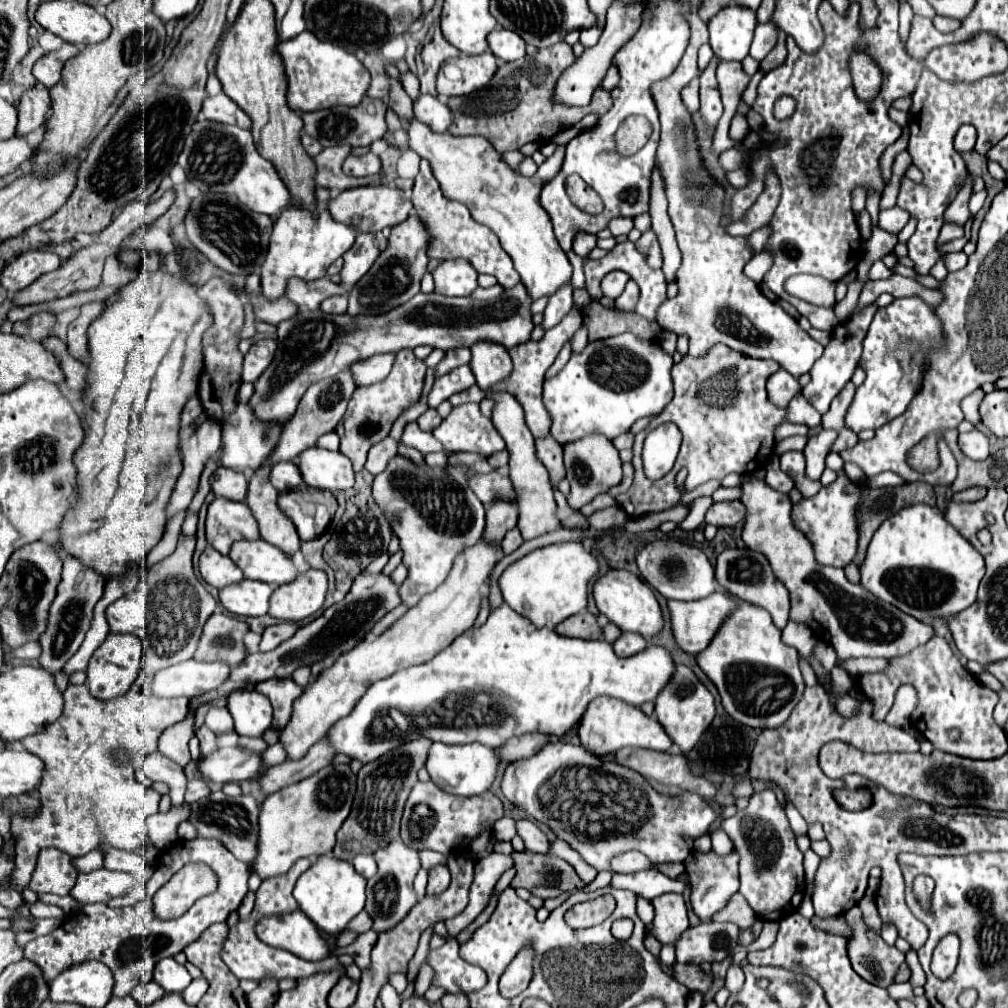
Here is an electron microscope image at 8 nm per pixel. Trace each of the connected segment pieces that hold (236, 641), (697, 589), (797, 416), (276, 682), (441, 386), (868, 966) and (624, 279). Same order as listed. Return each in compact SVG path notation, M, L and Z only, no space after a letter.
M215 612L203 626L203 634L193 658L199 662L223 660L229 666L241 664L247 656L243 646L243 636L247 634L247 630L249 626L245 622Z
M653 540L637 554L641 576L665 598L671 600L699 600L715 592L715 570L707 556L689 544L677 540Z
M801 392L787 404L787 422L797 422L797 424L807 424L809 428L817 428L821 422L821 414L801 396Z
M271 678L267 682L259 682L257 690L271 698L273 722L271 728L281 730L291 718L291 704L297 696L301 696L303 688L293 682L293 678Z
M459 366L455 370L451 370L449 374L441 376L435 380L433 390L427 396L427 402L431 408L437 408L443 400L447 400L451 394L463 392L467 388L471 388L475 384L475 376L471 372L469 366Z
M859 906L847 910L845 918L853 928L853 938L849 940L849 958L853 970L857 970L863 980L887 988L893 982L899 966L905 962L905 954L901 954L895 946L887 946L875 932L865 930Z
M619 270L617 272L609 272L603 278L603 296L617 298L623 292L623 288L625 288L627 282L629 282L629 276L625 272L619 272Z

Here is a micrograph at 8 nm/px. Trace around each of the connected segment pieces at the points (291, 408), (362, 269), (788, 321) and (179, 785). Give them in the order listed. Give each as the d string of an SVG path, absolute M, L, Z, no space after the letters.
M521 282L511 290L503 290L499 298L485 302L421 292L383 316L353 318L349 314L331 316L321 310L299 310L297 316L277 326L277 354L255 382L255 394L249 404L259 420L283 420L295 414L299 400L311 384L349 370L355 362L361 362L373 354L399 352L403 348L415 348L421 344L449 350L471 346L479 340L491 340L511 348L527 342L533 326L531 296Z
M359 234L355 238L355 244L343 254L345 266L341 270L343 284L353 286L367 270L373 266L375 258L379 256L379 248L375 246L375 236L373 234Z
M687 14L687 24L691 26L691 40L677 70L667 80L659 80L651 86L661 122L655 166L663 180L669 202L669 218L675 226L677 242L683 254L675 280L679 292L673 300L659 306L657 324L667 332L687 336L691 356L701 356L713 344L723 342L751 358L771 358L779 362L783 370L799 378L813 368L824 347L815 342L781 306L767 300L759 286L743 274L745 264L755 252L745 236L733 238L725 232L725 226L721 226L725 188L709 174L697 152L695 126L679 94L699 74L697 50L701 44L709 42L709 32L707 24L697 14Z
M153 752L137 762L133 762L135 768L141 766L141 770L145 770L145 774L153 780L153 782L163 782L169 786L169 792L173 794L173 806L181 806L184 802L184 794L187 788L187 776L183 772L183 768L175 762L171 762L169 758L165 758L159 752Z

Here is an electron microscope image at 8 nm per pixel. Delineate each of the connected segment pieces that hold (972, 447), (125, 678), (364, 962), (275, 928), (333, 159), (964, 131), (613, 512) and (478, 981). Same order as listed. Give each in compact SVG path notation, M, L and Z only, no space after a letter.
M971 430L967 434L959 434L959 448L971 460L983 460L989 456L989 438L979 430Z
M109 634L105 642L93 652L87 668L87 686L91 694L99 700L121 696L129 690L139 674L141 662L141 642L133 634Z
M369 930L369 932L365 932L365 934L359 934L359 938L357 938L353 944L349 944L349 946L345 946L345 948L330 950L329 956L339 956L342 952L349 954L349 956L355 960L355 964L363 970L363 968L367 968L369 962L371 962L369 954L371 954L371 948L375 946L375 942L377 942L377 934L375 934L373 930Z
M301 910L261 918L259 924L255 924L255 934L265 944L287 950L303 960L323 960L329 952L317 926Z
M333 146L325 148L321 154L317 154L315 164L317 164L317 184L329 190L349 190L355 186L371 184L369 178L353 178L345 176L341 170L343 160L351 154L349 146Z
M963 124L963 126L957 130L955 140L953 140L955 150L957 150L957 152L961 152L961 154L963 154L963 152L973 150L973 146L975 146L975 138L977 138L975 128L973 128L971 124Z
M619 506L599 510L589 518L589 526L595 530L605 530L611 526L623 526L625 522L627 522L627 514Z
M449 938L449 942L445 942L441 948L431 950L427 964L435 970L433 984L445 988L451 994L467 994L471 990L479 990L479 986L487 982L487 976L481 968L461 960L455 938Z

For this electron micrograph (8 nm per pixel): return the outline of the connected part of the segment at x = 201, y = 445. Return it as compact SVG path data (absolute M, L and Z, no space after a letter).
M205 420L191 436L181 440L181 452L183 452L183 474L175 486L175 492L171 496L171 504L167 508L167 518L171 518L179 510L187 510L193 488L197 486L197 480L211 456L221 446L221 428L213 420Z

